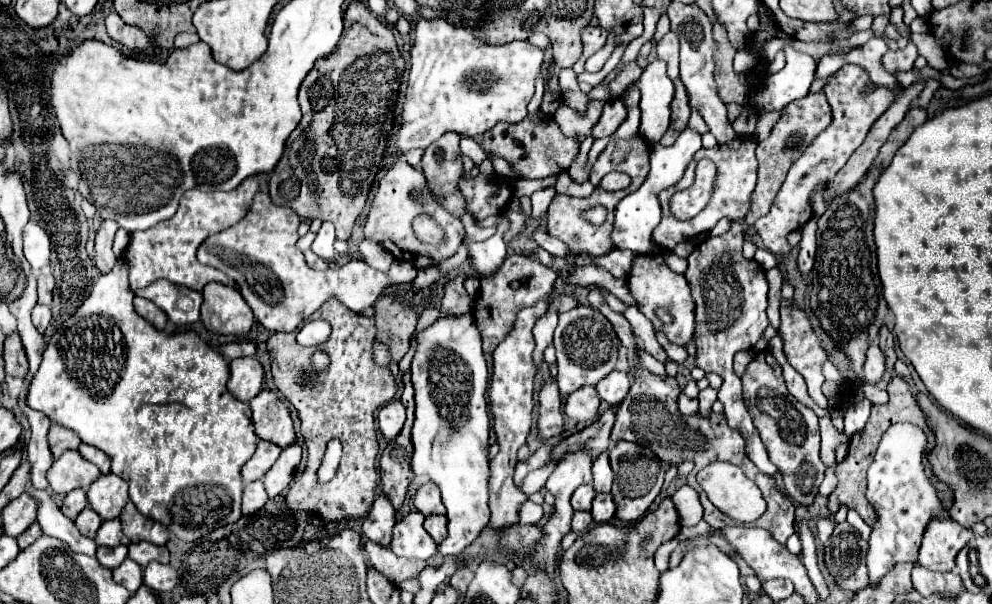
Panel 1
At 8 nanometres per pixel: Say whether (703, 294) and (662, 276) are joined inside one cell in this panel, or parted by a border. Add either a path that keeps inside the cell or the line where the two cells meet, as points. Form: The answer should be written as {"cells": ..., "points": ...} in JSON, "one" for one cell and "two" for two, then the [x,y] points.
{"cells":"two","points":[[684,274],[684,276],[687,278],[687,281],[689,282],[692,291],[692,298],[694,299],[696,305],[696,327],[693,335],[693,341]]}

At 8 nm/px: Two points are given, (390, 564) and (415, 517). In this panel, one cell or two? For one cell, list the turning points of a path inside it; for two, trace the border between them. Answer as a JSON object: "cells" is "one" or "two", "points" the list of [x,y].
{"cells":"two","points":[[389,548],[395,555],[398,555],[399,557],[420,559],[424,562],[428,562],[430,558],[433,558],[436,554],[438,554]]}

